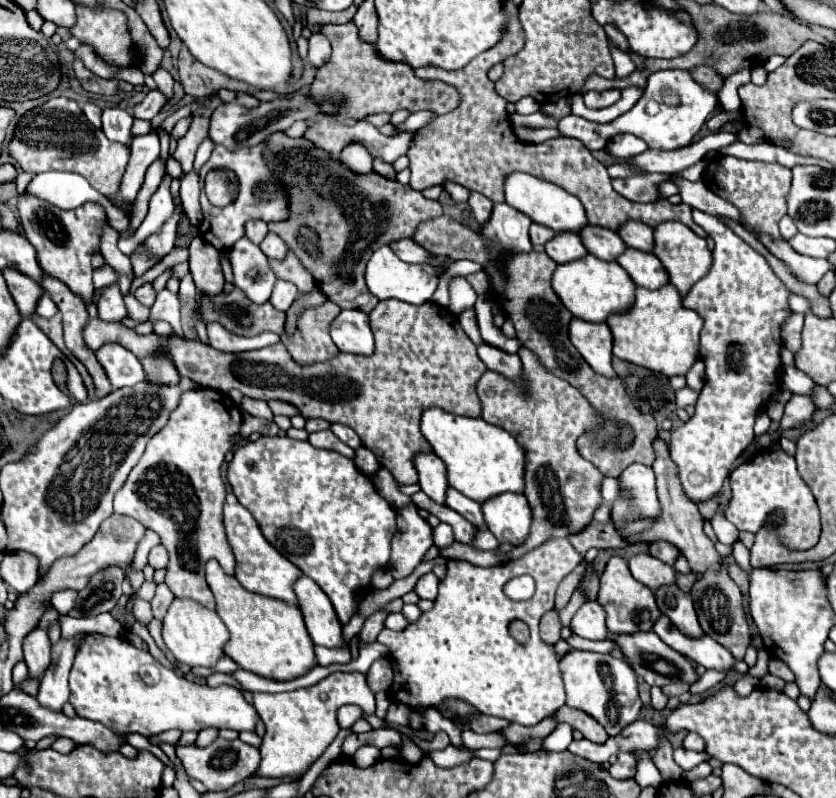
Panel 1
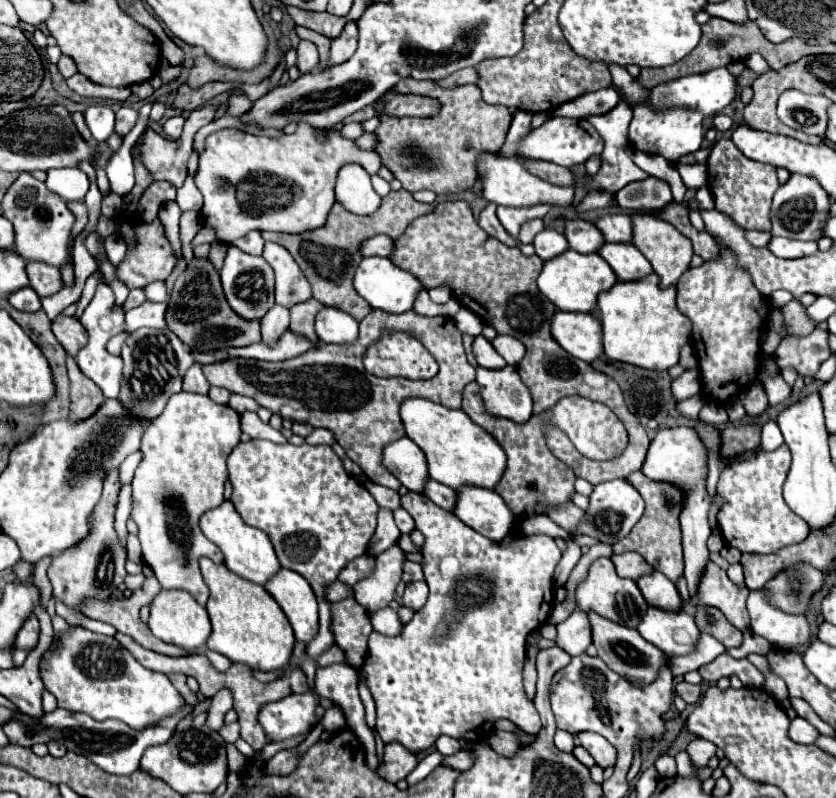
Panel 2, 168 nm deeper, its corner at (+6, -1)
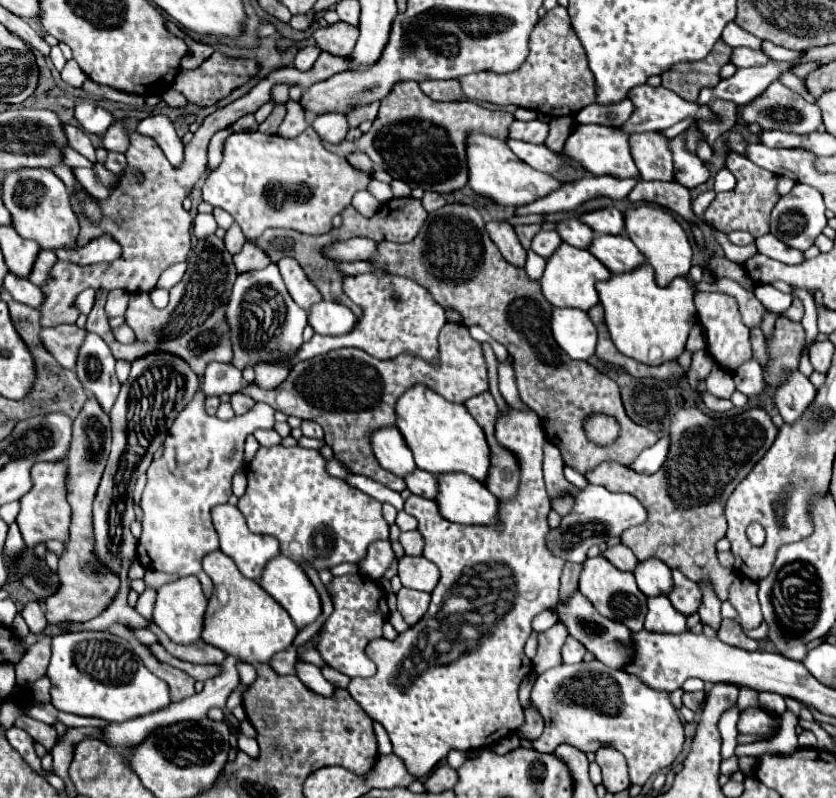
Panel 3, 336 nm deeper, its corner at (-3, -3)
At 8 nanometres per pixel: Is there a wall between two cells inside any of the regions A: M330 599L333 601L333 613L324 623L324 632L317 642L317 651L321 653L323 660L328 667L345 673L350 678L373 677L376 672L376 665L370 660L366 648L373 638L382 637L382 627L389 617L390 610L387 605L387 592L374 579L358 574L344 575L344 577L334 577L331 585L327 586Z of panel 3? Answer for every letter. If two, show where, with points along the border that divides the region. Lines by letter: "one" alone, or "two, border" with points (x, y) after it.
A: one

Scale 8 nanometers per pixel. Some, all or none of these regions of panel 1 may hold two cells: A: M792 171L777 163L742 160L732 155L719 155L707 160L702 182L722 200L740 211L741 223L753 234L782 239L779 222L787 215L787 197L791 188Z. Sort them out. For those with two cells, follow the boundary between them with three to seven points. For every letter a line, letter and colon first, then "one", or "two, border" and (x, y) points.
A: one

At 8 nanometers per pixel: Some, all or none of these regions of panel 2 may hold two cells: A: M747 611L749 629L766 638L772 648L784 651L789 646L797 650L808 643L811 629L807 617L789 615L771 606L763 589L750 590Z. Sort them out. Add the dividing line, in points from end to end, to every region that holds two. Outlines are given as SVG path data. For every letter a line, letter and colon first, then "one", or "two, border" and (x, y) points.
A: one

